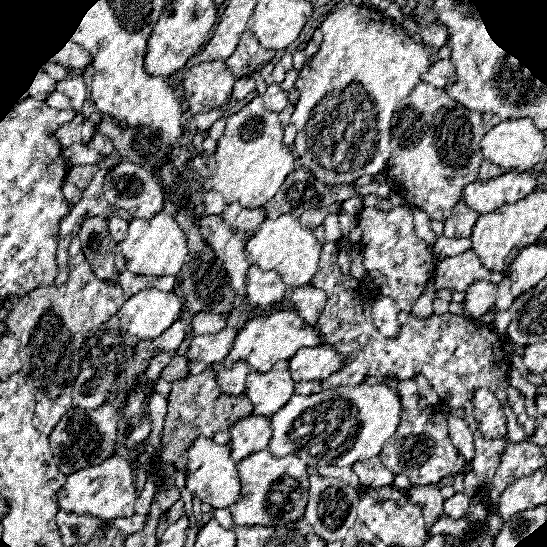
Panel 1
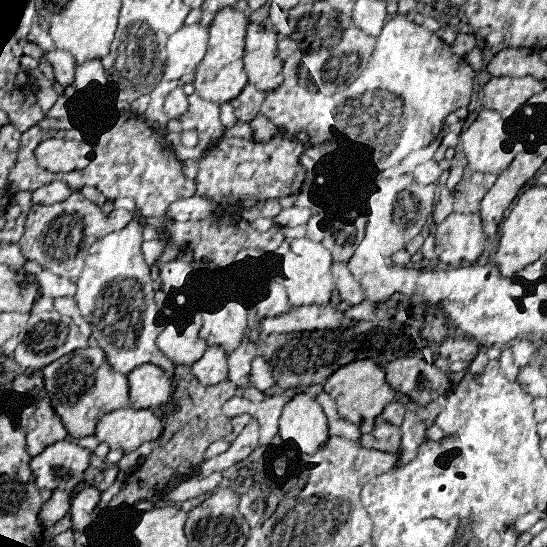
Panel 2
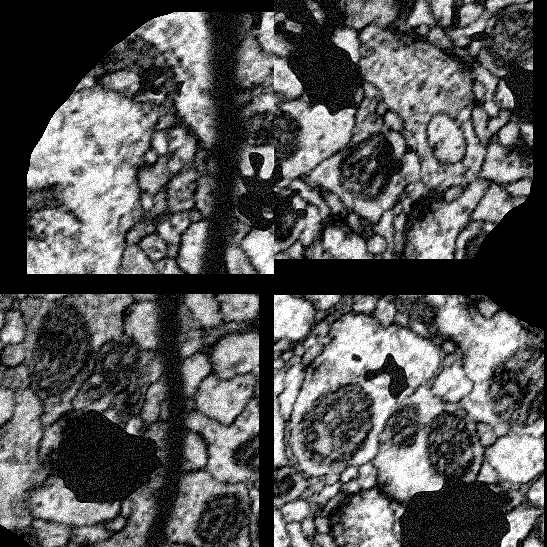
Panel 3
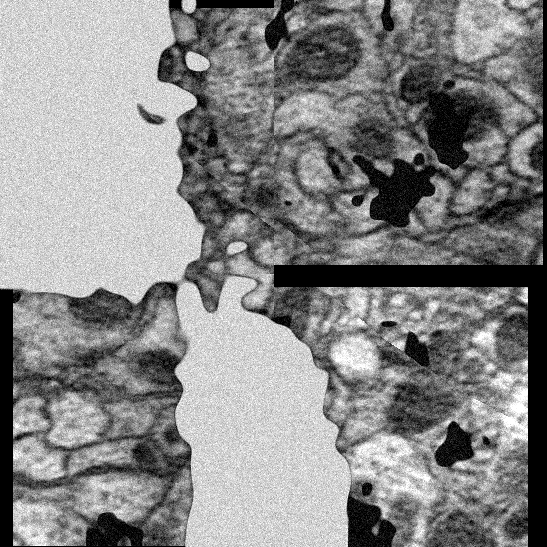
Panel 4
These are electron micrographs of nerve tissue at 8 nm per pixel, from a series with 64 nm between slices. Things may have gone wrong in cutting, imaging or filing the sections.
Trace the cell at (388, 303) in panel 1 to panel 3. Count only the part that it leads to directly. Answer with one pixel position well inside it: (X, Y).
(289, 137)

